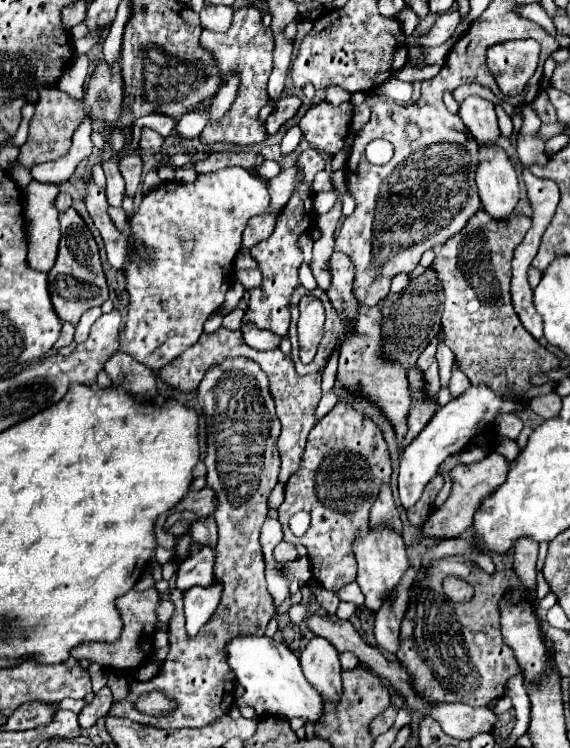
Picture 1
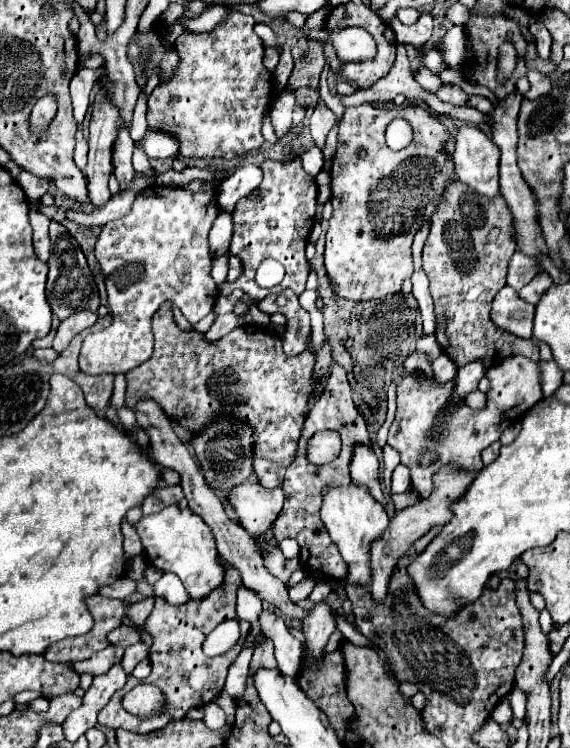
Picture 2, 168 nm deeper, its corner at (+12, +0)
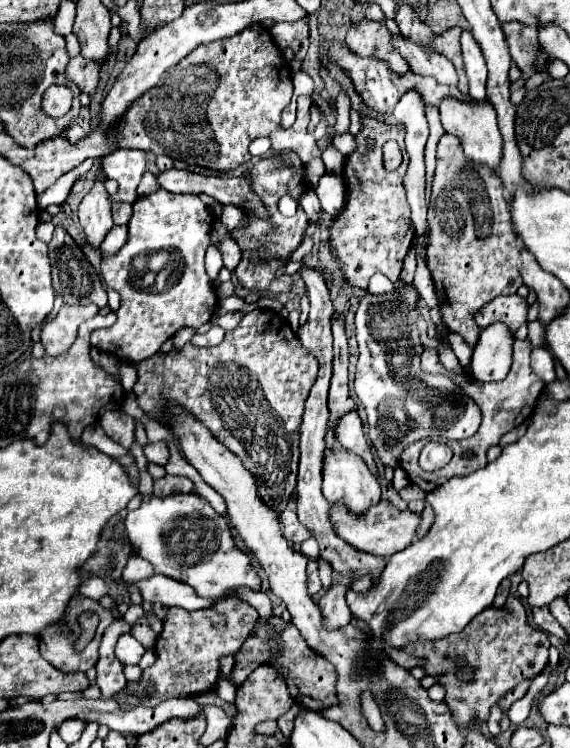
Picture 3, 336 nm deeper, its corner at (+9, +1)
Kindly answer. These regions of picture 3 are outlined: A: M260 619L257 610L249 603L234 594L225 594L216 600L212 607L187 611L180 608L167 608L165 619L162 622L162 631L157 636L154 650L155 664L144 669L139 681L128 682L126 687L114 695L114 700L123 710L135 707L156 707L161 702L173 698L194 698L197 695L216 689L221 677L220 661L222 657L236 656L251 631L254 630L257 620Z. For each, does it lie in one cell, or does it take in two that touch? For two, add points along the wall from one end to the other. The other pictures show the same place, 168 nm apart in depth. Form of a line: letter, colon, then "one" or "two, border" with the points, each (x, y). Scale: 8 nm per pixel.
A: one

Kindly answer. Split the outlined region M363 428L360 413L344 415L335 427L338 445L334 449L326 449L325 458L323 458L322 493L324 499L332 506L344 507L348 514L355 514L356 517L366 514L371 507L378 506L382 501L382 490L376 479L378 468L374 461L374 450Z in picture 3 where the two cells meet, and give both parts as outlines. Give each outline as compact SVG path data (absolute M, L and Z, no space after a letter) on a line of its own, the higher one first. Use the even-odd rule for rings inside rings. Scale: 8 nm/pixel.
M360 413L344 415L335 427L338 445L349 453L355 454L364 461L371 473L378 475L378 468L374 461L374 450L365 435L364 425Z
M336 445L334 449L325 451L323 458L322 471L322 493L324 499L330 505L340 505L348 511L348 514L355 514L356 517L361 517L366 514L371 507L378 506L381 497L381 487L377 482L376 476L367 468L364 461L355 454L344 450L340 445Z

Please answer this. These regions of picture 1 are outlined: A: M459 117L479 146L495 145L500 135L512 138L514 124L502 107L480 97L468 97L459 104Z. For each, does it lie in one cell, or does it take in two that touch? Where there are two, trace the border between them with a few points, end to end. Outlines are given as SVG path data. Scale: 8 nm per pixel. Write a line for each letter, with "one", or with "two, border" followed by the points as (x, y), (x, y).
A: two, border (496, 105), (494, 107), (495, 114), (501, 134)

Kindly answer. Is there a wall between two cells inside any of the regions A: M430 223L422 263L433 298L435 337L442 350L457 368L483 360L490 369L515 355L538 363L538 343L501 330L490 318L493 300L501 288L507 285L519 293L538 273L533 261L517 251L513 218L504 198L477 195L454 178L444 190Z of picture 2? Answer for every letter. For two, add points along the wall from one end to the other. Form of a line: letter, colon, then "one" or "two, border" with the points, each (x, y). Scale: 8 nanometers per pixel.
A: two, border (517, 251), (509, 259), (506, 273), (507, 284)

